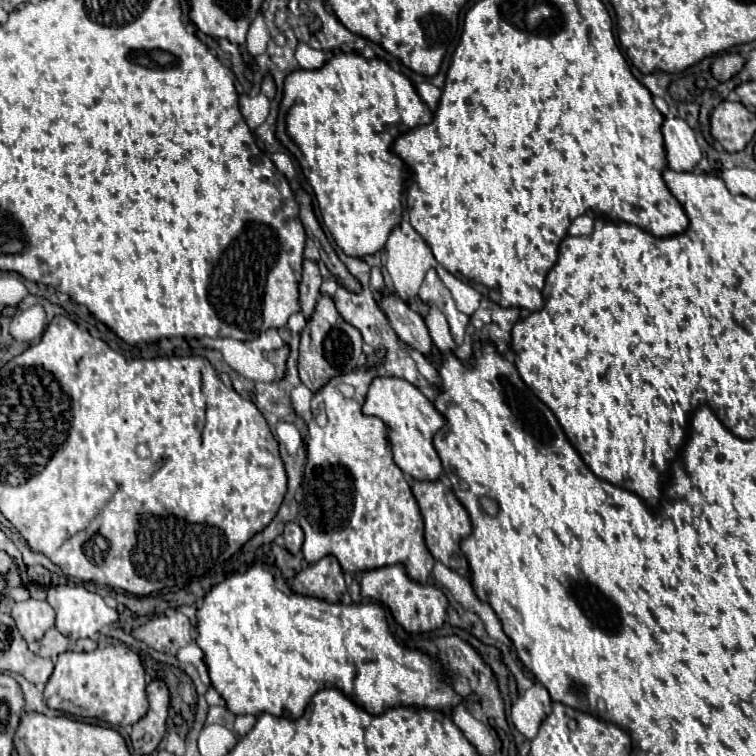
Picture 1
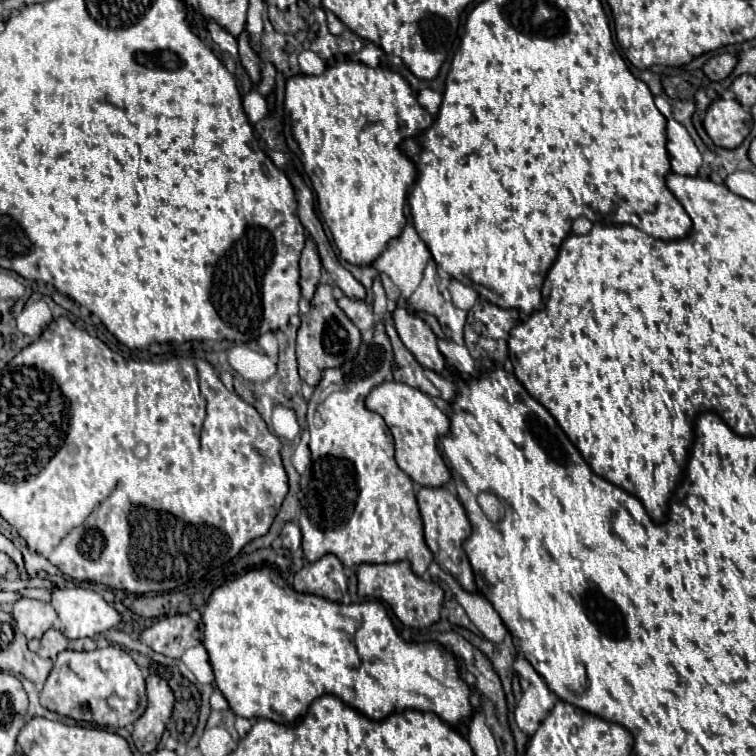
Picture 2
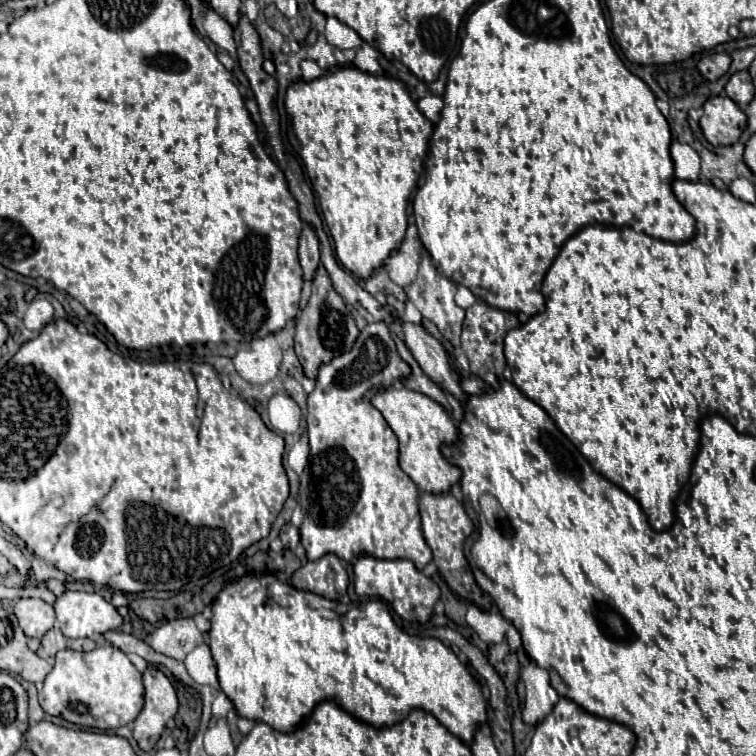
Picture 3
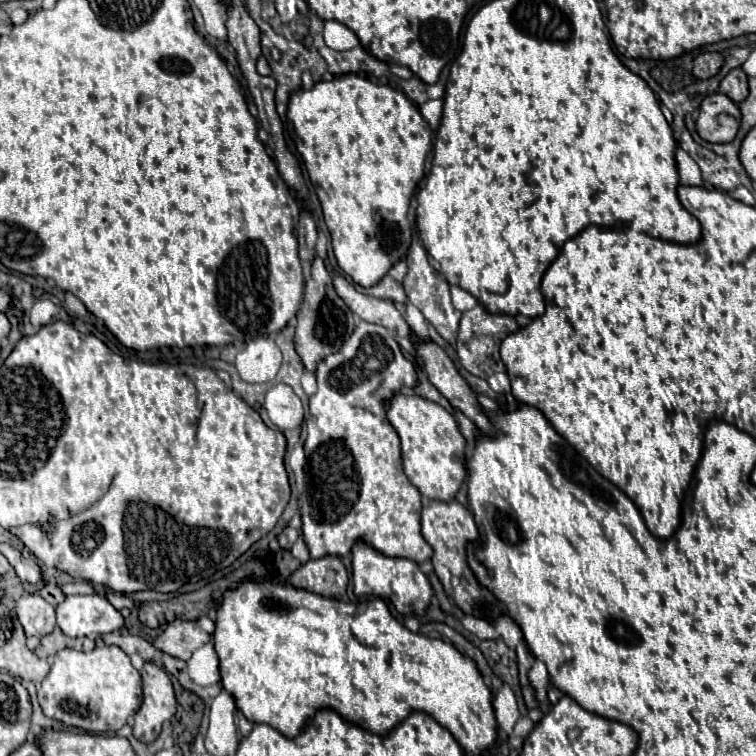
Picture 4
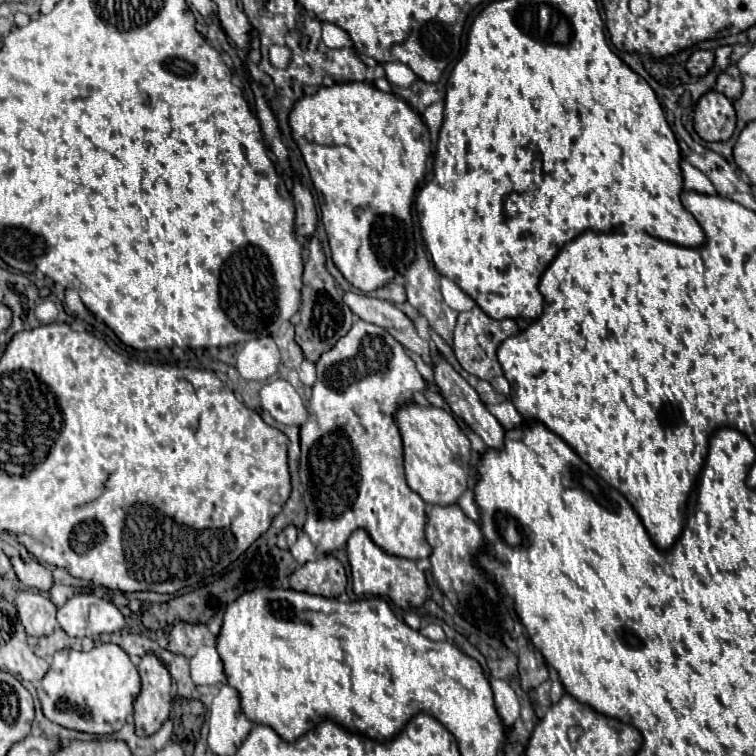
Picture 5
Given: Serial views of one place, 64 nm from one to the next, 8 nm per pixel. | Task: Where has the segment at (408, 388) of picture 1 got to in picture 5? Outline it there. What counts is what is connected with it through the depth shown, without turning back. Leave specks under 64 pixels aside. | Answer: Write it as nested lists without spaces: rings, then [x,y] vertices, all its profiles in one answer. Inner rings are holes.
[[[410,404],[400,408],[396,422],[404,440],[404,466],[408,486],[426,502],[438,506],[456,504],[458,498],[468,490],[470,476],[470,440],[460,430],[458,422],[442,408]]]

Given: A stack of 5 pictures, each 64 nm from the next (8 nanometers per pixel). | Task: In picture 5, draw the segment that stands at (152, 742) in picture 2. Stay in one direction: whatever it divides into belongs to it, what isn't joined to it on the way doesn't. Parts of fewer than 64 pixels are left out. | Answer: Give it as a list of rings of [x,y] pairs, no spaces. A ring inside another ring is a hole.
[[[146,652],[138,664],[142,692],[134,700],[134,724],[138,736],[154,734],[170,714],[172,678],[168,666],[152,652]]]

